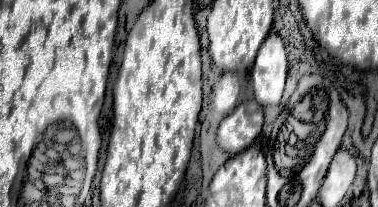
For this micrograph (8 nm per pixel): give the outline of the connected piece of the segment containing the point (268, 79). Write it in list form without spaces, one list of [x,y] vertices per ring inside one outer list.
[[[272,31],[268,39],[262,43],[250,73],[254,97],[262,107],[274,107],[280,103],[286,75],[288,75],[286,49],[278,33]]]

